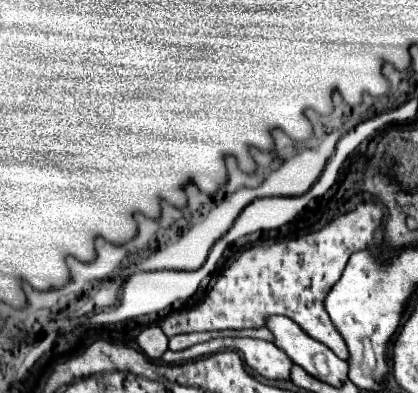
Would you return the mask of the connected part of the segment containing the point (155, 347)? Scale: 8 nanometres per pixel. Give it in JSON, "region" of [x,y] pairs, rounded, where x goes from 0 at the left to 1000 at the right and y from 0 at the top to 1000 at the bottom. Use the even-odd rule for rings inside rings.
{"region":[[[354,830],[344,835],[330,860],[325,860],[330,880],[359,906],[359,911],[383,911],[397,891],[402,891],[402,860],[397,850],[383,840],[383,830]]]}

